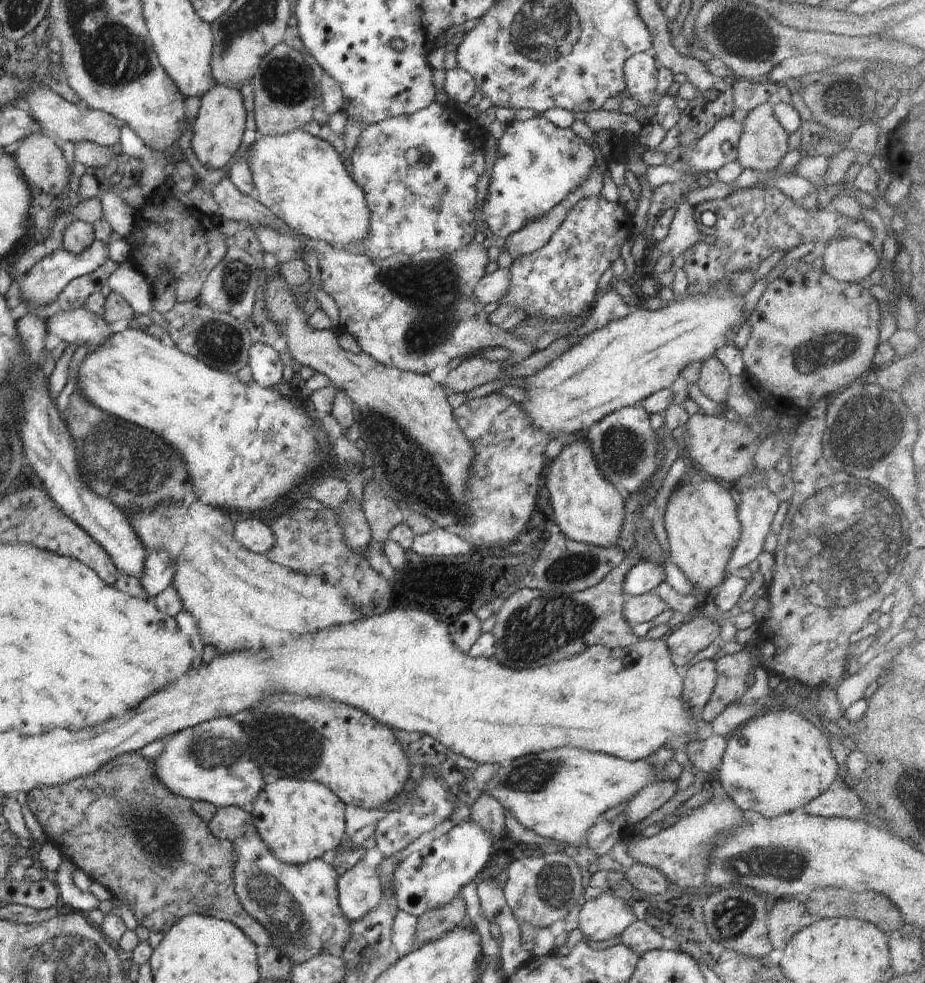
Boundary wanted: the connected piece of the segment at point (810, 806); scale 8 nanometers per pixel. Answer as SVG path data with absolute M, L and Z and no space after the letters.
M836 785L822 792L812 802L808 802L800 811L814 817L859 819L867 816L869 809L862 804L856 791L846 789L843 785Z

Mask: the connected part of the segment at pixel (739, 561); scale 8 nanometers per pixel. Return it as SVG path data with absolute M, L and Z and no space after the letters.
M764 486L740 488L740 491L736 491L736 493L738 496L736 498L736 516L738 522L740 522L740 538L736 540L732 556L728 558L728 566L726 566L726 572L724 572L726 576L739 573L741 568L757 561L758 556L764 550L766 536L771 532L772 520L774 520L778 506L781 504L778 498Z

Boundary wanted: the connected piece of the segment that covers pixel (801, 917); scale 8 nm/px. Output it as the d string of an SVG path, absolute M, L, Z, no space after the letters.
M780 899L770 906L767 921L768 936L774 949L784 950L794 934L817 920L797 899Z

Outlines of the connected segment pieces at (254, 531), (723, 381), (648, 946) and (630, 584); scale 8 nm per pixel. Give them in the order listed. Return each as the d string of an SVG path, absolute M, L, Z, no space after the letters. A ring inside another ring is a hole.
M254 518L235 522L235 537L250 552L258 552L258 554L268 552L275 545L272 529Z
M712 356L702 362L697 385L706 398L718 404L726 402L731 381L729 370L718 358Z
M635 921L624 930L620 942L636 952L640 958L646 952L656 949L666 949L671 946L670 941L664 938L658 930L654 930L648 922Z
M634 558L634 564L626 572L624 578L624 594L626 597L638 597L656 590L664 582L662 564Z

